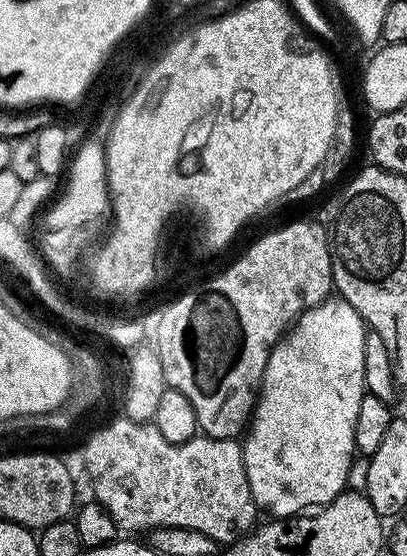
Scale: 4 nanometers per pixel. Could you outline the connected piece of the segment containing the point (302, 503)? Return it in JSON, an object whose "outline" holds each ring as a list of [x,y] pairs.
{"outline":[[[328,298],[317,306],[307,309],[300,314],[298,320],[288,327],[285,335],[276,344],[275,349],[269,354],[269,362],[265,366],[263,382],[259,386],[259,394],[255,401],[255,411],[252,412],[249,427],[245,432],[245,439],[242,441],[243,461],[245,462],[245,474],[249,478],[249,490],[255,499],[256,509],[263,508],[271,518],[295,518],[308,510],[318,509],[327,504],[330,500],[337,499],[348,487],[347,475],[351,472],[351,456],[356,455],[355,439],[353,430],[357,426],[357,409],[361,406],[361,398],[365,394],[365,338],[368,329],[363,320],[341,298]]]}

